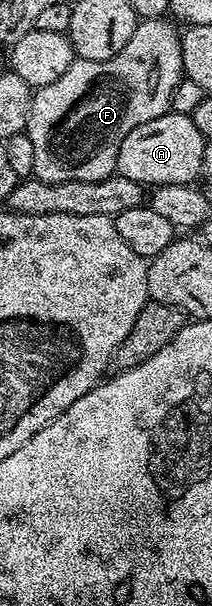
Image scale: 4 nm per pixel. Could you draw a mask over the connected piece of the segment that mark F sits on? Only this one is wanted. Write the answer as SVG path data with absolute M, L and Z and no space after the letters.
M165 17L141 19L135 33L131 33L131 41L127 41L115 57L107 61L74 58L71 69L67 69L63 77L34 90L27 133L31 137L31 145L35 145L33 175L36 178L48 183L103 181L117 170L119 145L123 145L123 137L127 137L131 129L147 121L155 121L155 117L170 110L172 95L183 78L185 62L181 52L181 35L167 20Z

